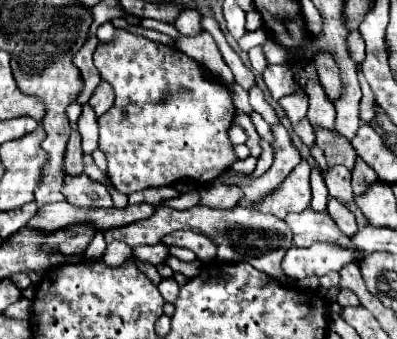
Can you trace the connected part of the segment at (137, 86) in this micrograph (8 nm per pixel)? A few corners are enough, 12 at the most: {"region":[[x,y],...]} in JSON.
{"region":[[118,29],[94,65],[128,195],[208,185],[236,161],[232,91],[178,49]]}

